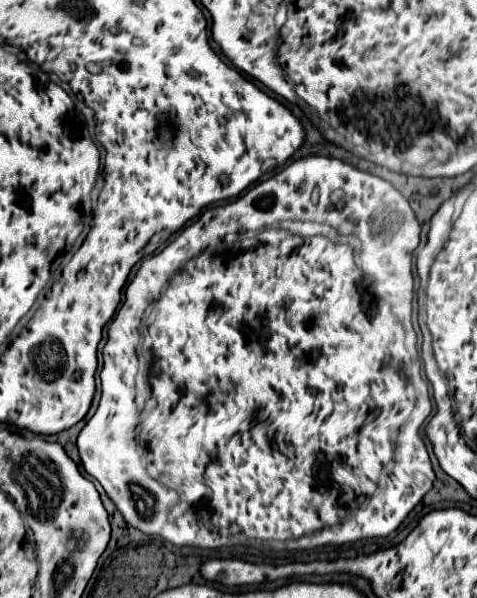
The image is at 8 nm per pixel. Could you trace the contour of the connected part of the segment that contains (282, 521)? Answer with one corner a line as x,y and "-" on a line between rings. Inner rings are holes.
308,156
290,164
280,174
264,182
258,182
256,186
246,190
242,196
238,196
234,202
204,210
200,218
194,224
190,224
164,250
142,261
136,276
126,288
123,306
119,308
112,324
108,326
108,340
102,352
104,364
100,372
102,400
96,414
78,436
78,450
80,450
80,458
86,472
104,486
104,490
114,500
116,508
122,512
128,524
132,524
134,528
146,534
162,536
164,540
176,546
220,548
220,546
243,545
252,548
254,546
259,550
263,547
265,549
271,540
298,540
306,534
312,534
328,526
332,536
324,536
322,540
324,544
346,544
346,542
356,542
362,538
384,538
400,526
400,522
422,500
422,496
432,488
432,482
434,482
434,470
432,470
426,446
420,438
420,426
432,412
430,386
424,376
421,355
417,349
417,334
411,320
412,302
415,297
412,252
420,244
420,224
418,224
418,230
414,230
416,224
408,222
410,220
408,216
412,216
412,212
408,210
410,206
406,206
404,202
406,202
404,196
400,196
396,188
392,188
389,182
380,180
378,176
362,172
336,158
-
334,190
344,190
348,196
348,208
346,210
340,208
336,216
332,218
332,220
348,220
346,228
354,228
354,230
346,234
374,236
374,242
390,242
390,258
382,262
382,272
370,276
370,292
374,298
370,306
366,306
366,302
362,300
362,292
360,292
362,272
354,264
352,248
344,244
334,246
328,238
316,236
316,238
302,240
300,236
294,236
286,230
266,230
266,226
276,224
280,220
288,220
288,216
290,220
306,220
306,218
312,218
312,214
330,210
330,194
-
155,300
152,312
149,313
147,306
-
140,354
146,360
144,366
148,370
146,380
150,388
144,410
136,402
136,372
140,368
140,362
138,362
142,358
-
140,448
146,450
142,458
140,458

